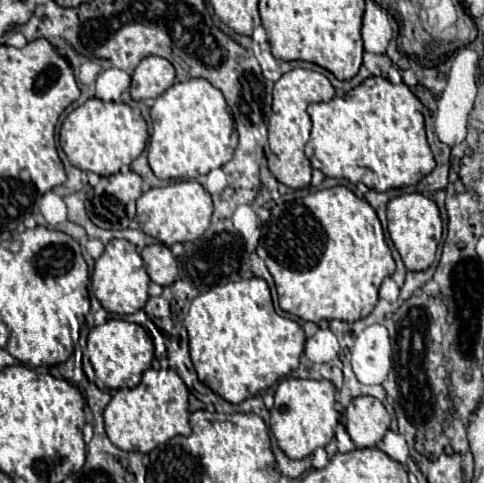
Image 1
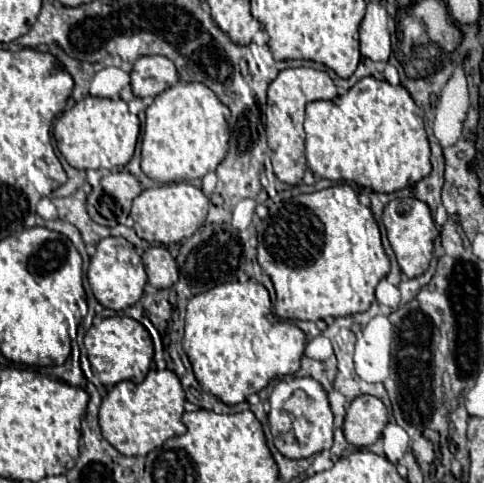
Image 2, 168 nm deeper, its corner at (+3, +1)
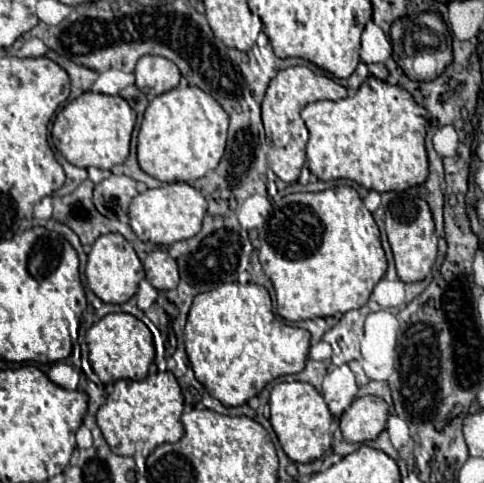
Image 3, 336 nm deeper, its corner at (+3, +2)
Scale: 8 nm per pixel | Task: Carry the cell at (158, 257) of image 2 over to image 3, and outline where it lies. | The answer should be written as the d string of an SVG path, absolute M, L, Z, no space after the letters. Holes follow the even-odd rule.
M153 250L151 254L147 254L143 266L145 266L147 280L157 290L173 290L173 288L177 288L177 284L179 284L177 262L167 254L167 250Z

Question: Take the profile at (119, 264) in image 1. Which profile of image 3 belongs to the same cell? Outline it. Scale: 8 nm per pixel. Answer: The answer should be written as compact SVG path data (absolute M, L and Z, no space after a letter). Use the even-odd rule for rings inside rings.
M105 234L105 236L99 236L91 246L85 276L87 276L87 286L103 302L123 304L137 292L139 282L145 278L145 270L143 270L141 260L137 258L133 246L121 234Z

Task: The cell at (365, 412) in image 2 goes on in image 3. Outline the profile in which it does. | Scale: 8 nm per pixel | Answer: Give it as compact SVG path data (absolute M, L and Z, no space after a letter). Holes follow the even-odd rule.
M361 396L343 412L339 426L347 442L375 440L387 424L389 406L379 396Z

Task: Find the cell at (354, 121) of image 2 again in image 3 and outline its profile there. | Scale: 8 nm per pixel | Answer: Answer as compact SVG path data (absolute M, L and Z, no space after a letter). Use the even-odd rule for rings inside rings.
M369 76L361 88L339 102L313 102L301 110L301 118L309 130L307 142L307 166L319 180L353 180L367 190L377 192L401 192L411 186L419 186L427 180L427 110L419 106L411 94L401 86L391 86L379 78Z

